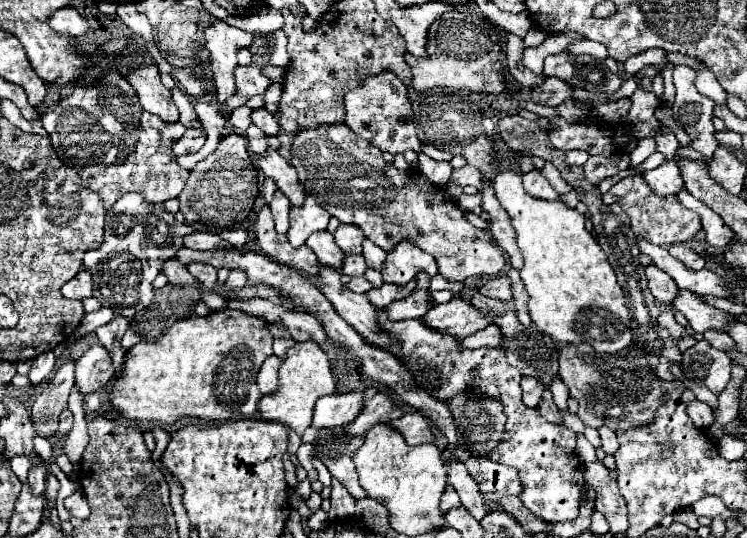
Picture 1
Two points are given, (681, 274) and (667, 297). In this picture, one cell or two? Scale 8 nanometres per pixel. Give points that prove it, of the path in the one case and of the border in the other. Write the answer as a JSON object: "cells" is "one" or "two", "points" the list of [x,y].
{"cells":"two","points":[[654,264],[656,265],[656,267],[658,267],[658,269],[662,269],[664,273],[667,273],[675,281],[675,284],[678,286],[679,290]]}

